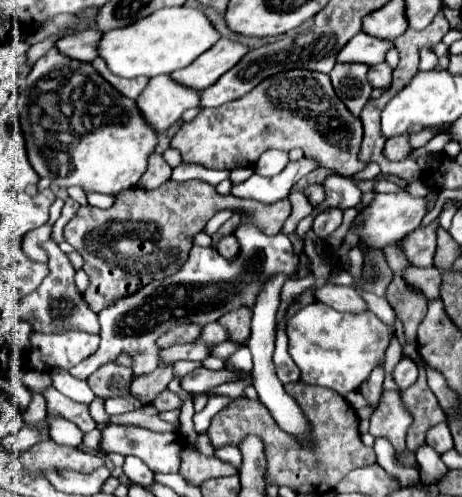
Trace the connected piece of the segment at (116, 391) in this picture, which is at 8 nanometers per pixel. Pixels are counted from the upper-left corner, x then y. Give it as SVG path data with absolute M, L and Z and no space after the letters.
M108 362L108 364L102 364L92 376L88 376L88 384L92 392L100 398L128 396L132 378L134 374L130 368L122 368L122 364Z

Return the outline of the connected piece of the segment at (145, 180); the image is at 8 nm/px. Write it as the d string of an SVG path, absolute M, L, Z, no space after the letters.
M152 152L148 156L148 168L142 174L138 186L142 186L142 188L158 188L160 184L164 184L166 178L170 178L170 174L172 174L172 168L166 164L166 160L160 154Z

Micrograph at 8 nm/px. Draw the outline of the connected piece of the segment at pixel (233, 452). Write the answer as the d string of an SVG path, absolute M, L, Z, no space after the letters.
M238 446L218 448L218 450L216 450L216 456L218 456L220 460L224 460L224 462L232 462L232 464L238 468L238 472L242 470L242 452L240 452Z

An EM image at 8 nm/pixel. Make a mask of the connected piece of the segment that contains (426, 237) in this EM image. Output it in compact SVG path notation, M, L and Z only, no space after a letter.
M434 220L426 228L416 228L414 232L410 232L400 240L400 248L406 260L410 262L410 266L416 268L432 266L432 258L436 250L436 228L438 228L438 220Z

